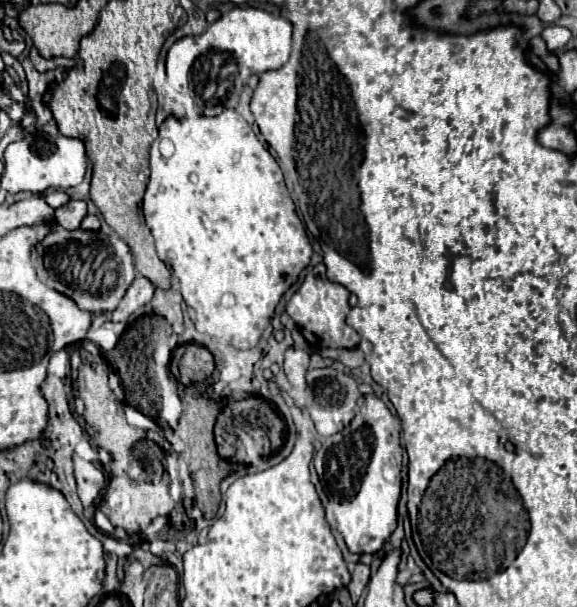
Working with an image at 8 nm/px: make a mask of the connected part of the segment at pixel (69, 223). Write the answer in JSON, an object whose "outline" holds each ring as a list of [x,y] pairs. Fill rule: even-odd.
{"outline":[[[70,201],[62,207],[56,209],[56,221],[64,227],[64,229],[78,229],[82,217],[86,215],[86,201]]]}

